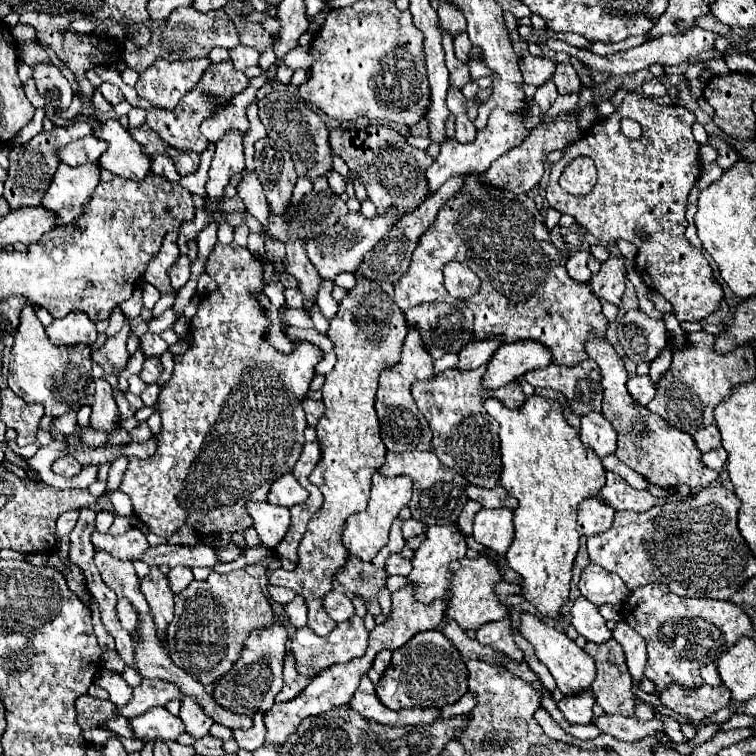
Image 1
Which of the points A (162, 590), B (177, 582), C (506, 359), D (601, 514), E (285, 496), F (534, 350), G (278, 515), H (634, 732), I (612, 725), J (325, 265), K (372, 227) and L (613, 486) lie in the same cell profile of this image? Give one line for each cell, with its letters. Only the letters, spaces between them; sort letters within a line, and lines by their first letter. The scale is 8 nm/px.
A
B
C F
D
E
G
H I
J K
L

